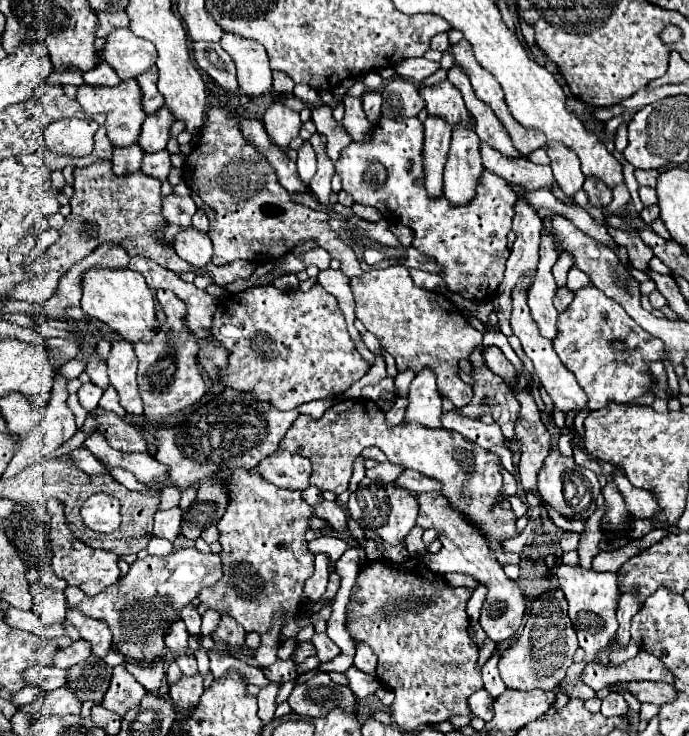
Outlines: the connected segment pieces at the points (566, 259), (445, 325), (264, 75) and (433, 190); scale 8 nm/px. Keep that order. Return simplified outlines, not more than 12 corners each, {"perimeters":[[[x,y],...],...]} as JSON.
{"perimeters":[[[562,252],[552,268],[558,287],[566,285],[574,258]],[[406,266],[350,278],[356,318],[398,372],[430,368],[454,406],[482,342],[444,294]],[[236,34],[220,46],[232,56],[240,90],[262,96],[272,88],[266,50]],[[424,122],[424,184],[430,198],[442,196],[442,172],[452,126]]]}

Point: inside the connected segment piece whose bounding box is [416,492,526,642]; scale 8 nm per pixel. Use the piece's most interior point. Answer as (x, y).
(463, 549)

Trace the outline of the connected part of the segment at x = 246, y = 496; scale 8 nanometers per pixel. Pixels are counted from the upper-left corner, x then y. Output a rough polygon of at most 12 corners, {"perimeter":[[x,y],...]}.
{"perimeter":[[218,474],[224,576],[198,600],[264,636],[304,606],[314,508]]}

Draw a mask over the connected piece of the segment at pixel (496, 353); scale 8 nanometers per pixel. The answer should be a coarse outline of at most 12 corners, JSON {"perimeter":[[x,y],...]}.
{"perimeter":[[498,346],[482,350],[484,364],[508,386],[514,384],[516,368]]}

